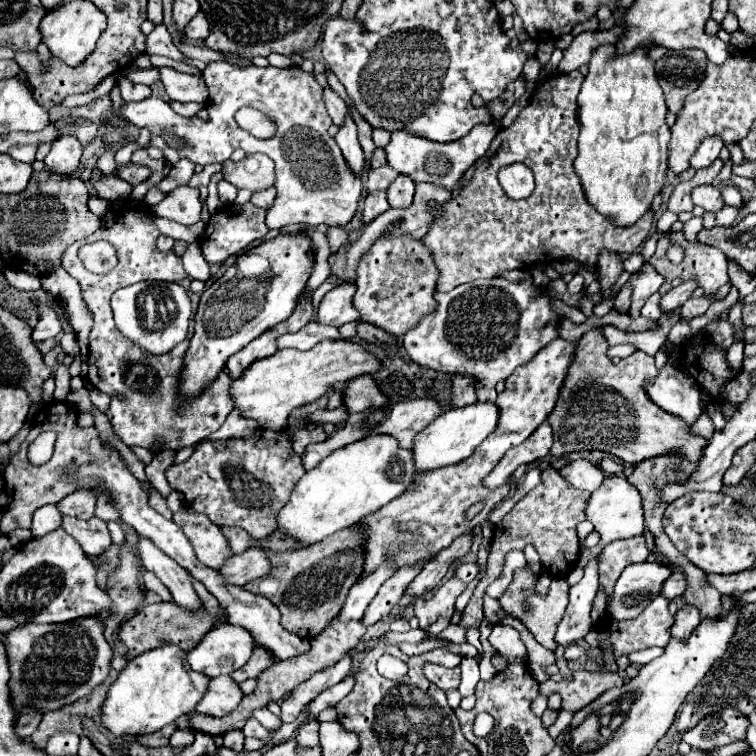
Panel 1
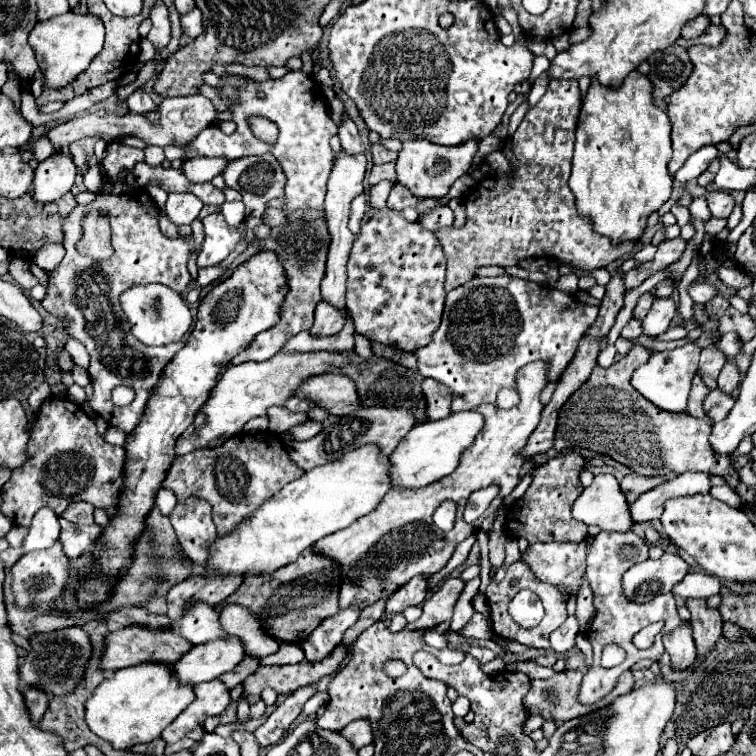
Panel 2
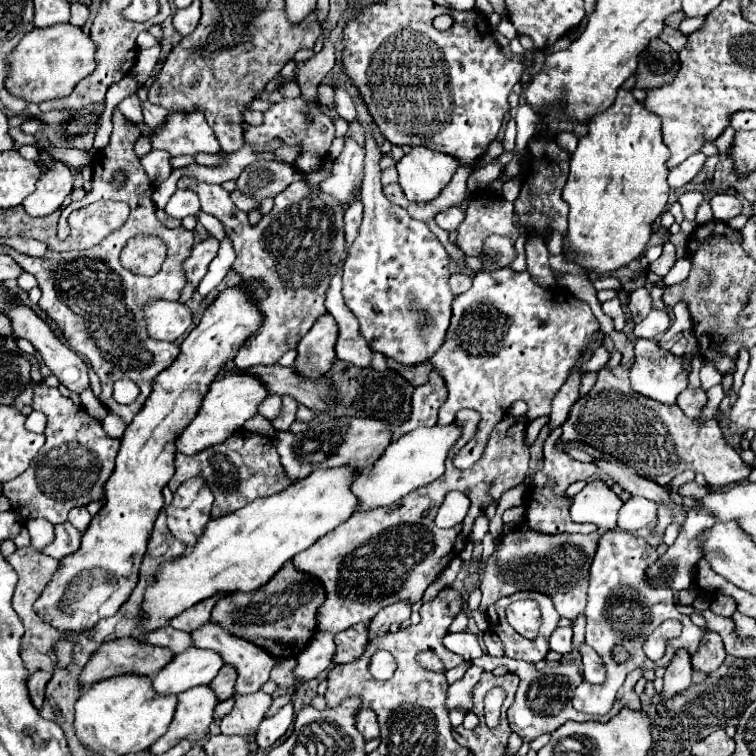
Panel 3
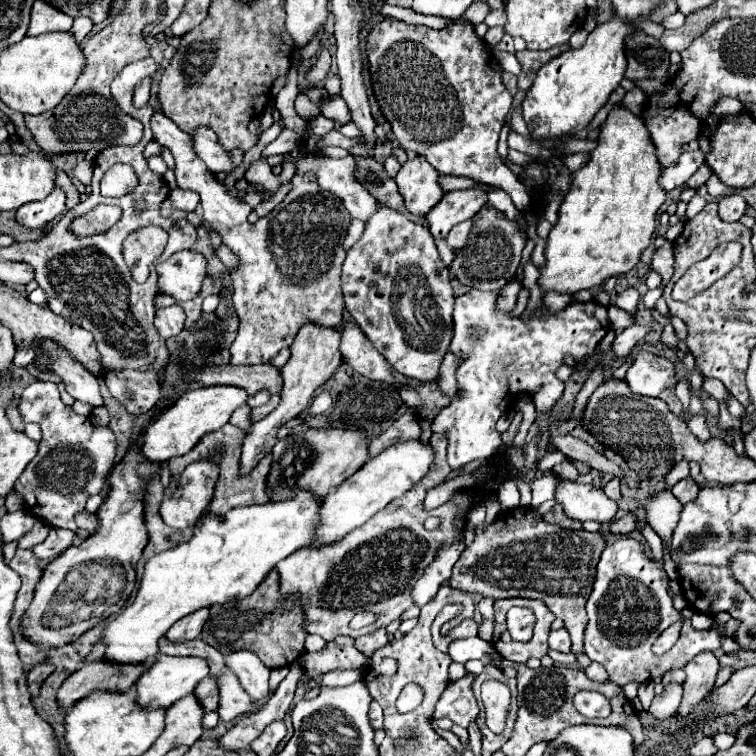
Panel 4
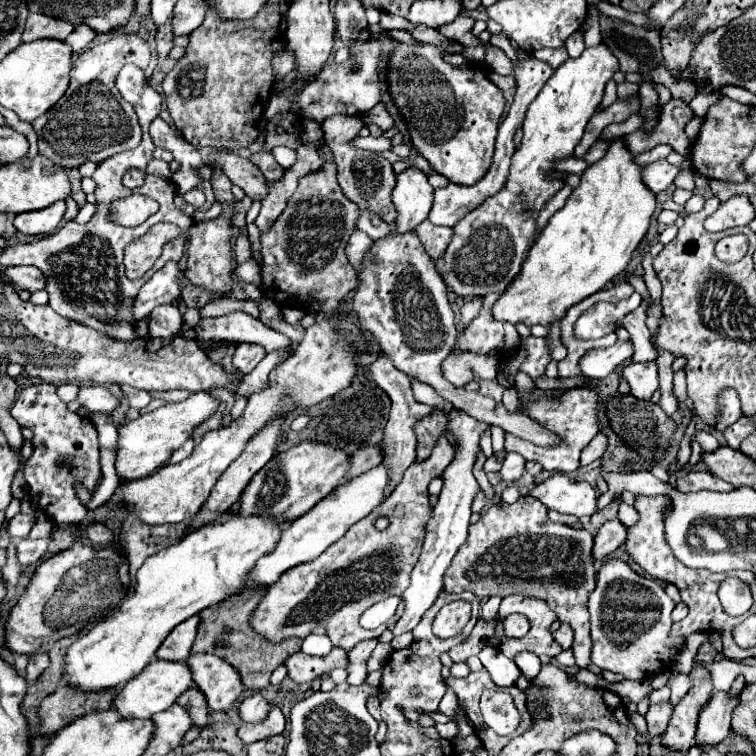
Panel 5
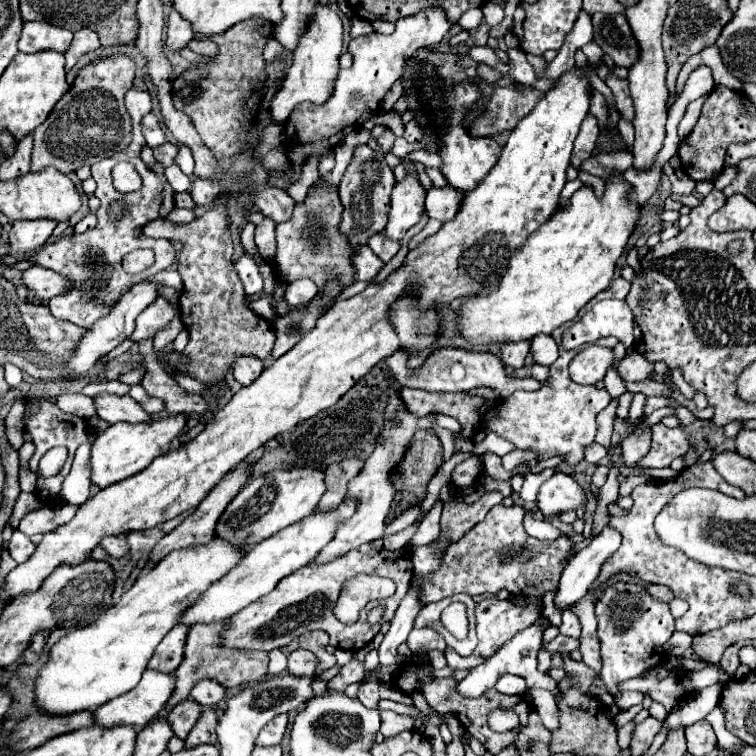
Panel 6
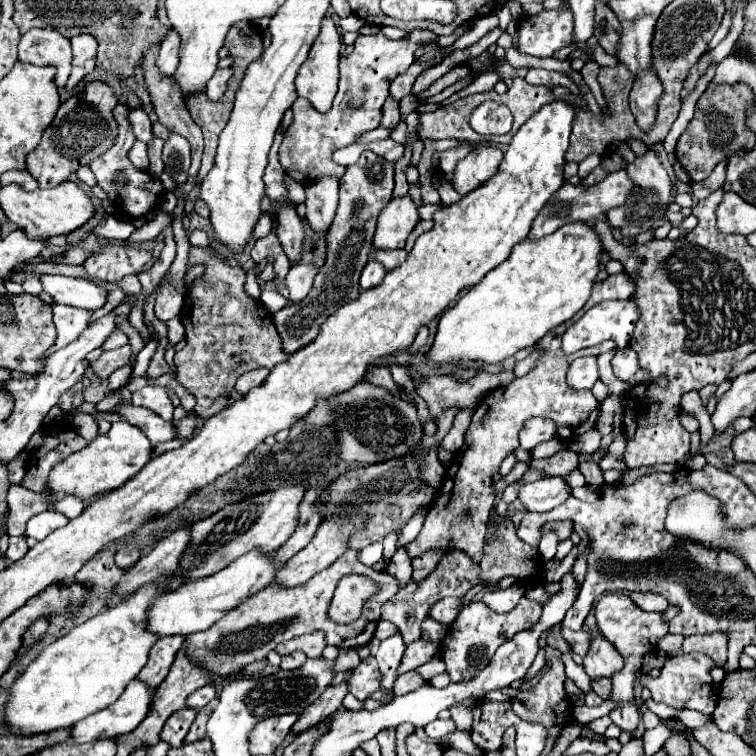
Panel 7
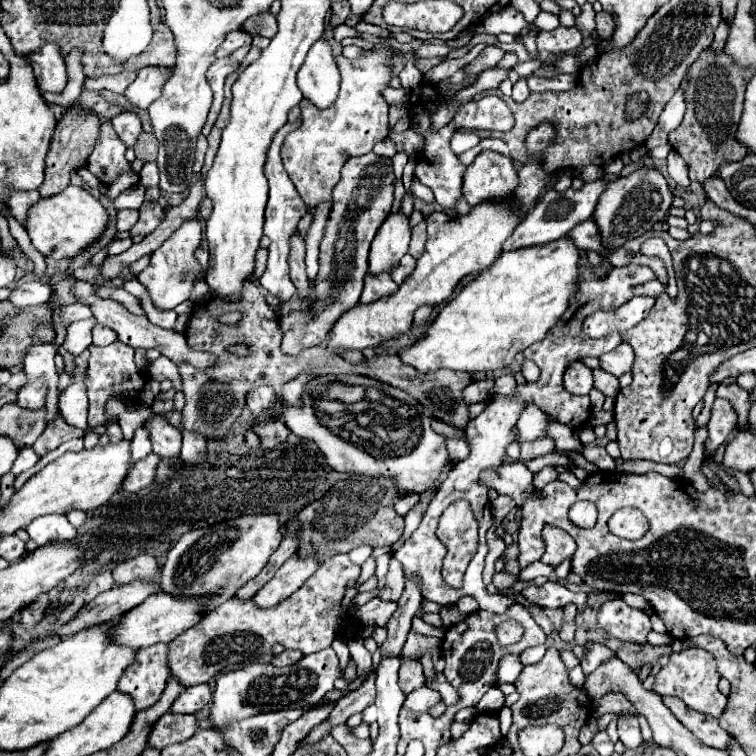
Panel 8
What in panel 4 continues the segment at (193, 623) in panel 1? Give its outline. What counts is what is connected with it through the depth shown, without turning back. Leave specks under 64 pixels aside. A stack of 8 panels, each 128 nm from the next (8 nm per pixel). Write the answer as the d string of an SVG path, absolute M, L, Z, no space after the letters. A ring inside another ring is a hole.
M94 660L80 670L76 670L56 694L56 702L62 710L68 710L78 700L90 696L96 690L104 692L128 692L140 674L146 670L144 664L130 666L130 664L108 664L104 660Z

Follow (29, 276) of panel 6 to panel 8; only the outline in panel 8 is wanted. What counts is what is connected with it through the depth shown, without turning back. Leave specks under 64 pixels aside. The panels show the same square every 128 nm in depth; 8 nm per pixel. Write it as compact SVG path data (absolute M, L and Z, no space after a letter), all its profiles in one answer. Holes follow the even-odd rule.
M78 280L76 286L74 286L74 294L78 296L80 302L90 304L90 306L92 306L92 312L94 312L94 318L96 318L100 324L112 328L124 344L128 344L128 346L132 346L132 348L146 348L146 350L148 350L148 348L158 348L158 350L162 352L162 356L166 356L166 358L172 360L174 364L190 364L190 366L194 366L196 370L206 370L206 368L210 368L210 366L216 366L216 360L218 360L218 358L216 358L214 354L202 352L202 350L192 350L192 348L186 344L186 336L184 336L184 334L176 334L174 330L164 330L164 328L160 328L160 326L154 326L154 324L150 324L144 316L134 316L134 314L130 314L122 304L118 304L118 302L114 302L114 300L102 300L102 298L98 298L98 296L94 294L94 286L92 286L90 282Z

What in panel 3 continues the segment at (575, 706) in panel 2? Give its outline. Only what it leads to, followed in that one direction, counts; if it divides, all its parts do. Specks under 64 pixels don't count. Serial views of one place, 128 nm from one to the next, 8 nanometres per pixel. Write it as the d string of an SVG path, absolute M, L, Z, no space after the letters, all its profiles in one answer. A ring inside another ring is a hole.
M486 654L482 658L476 658L474 664L478 664L484 670L494 670L498 666L506 666L512 674L518 674L518 678L520 678L518 698L514 700L514 704L508 710L508 720L510 720L510 730L516 732L524 742L532 742L534 738L538 738L542 734L552 734L556 728L560 728L568 720L584 722L584 720L594 718L594 716L584 716L572 708L572 694L574 694L576 686L582 682L582 674L580 674L578 666L574 666L574 664L558 664L558 666L546 666L546 668L538 670L534 664L528 664L528 662L512 660L506 656L490 658Z

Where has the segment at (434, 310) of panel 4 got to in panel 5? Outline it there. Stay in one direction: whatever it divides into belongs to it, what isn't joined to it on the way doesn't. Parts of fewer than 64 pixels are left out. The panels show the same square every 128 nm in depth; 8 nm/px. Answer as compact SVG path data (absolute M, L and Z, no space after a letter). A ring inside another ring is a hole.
M392 232L384 240L374 242L364 260L364 270L358 274L358 288L352 312L356 314L360 326L374 336L380 350L392 358L398 370L402 370L410 378L418 378L420 382L430 384L460 412L490 426L500 426L504 432L520 436L532 444L556 444L556 436L552 436L552 432L548 432L546 428L540 428L540 424L536 424L528 416L520 412L508 412L500 402L492 400L490 396L456 388L448 384L448 380L444 380L440 364L454 348L458 338L454 326L454 312L448 302L446 284L440 280L440 274L432 266L430 256L424 252L414 232Z

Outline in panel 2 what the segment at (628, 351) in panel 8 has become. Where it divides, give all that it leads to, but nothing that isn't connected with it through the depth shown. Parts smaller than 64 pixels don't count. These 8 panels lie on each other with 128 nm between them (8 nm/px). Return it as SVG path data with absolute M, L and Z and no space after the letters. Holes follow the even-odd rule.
M571 266L573 268L574 273L580 277L580 276L592 276L595 278L596 283L599 285L603 285L605 286L606 284L608 284L608 282L611 279L610 274L608 273L608 271L605 268L600 268L600 269L596 269L593 271L583 271L580 270L579 268L576 268L574 266ZM686 344L682 348L666 350L666 352L654 352L650 354L646 364L634 370L630 384L658 408L668 410L668 412L684 412L688 406L690 382L698 368L698 358L700 358L700 348L696 344Z

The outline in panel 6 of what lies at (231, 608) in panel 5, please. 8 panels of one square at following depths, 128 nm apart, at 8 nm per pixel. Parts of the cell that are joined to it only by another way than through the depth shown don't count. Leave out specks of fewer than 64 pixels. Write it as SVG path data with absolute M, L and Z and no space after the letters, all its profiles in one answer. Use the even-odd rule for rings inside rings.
M224 622L220 624L196 624L190 628L188 632L188 640L186 640L186 648L184 648L184 660L182 664L174 670L176 676L176 686L174 692L170 696L170 700L166 702L164 710L158 714L158 720L166 720L168 712L184 702L192 690L192 686L204 678L210 678L216 682L220 682L224 688L238 688L238 686L248 686L248 684L258 684L260 680L266 678L268 672L268 654L266 652L236 652L236 650L228 650L228 648L220 648L218 638L220 632L224 630Z

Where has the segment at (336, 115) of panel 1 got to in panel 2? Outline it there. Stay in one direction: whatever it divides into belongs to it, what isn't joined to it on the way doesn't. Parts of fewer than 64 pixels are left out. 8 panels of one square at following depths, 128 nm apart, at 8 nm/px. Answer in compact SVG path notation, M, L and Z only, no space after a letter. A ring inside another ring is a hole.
M346 118L344 120L344 124L340 126L340 130L338 130L338 136L340 136L340 140L342 140L342 150L346 152L346 154L350 154L350 156L354 156L354 154L364 154L364 144L362 144L362 140L360 140L360 134L358 134L358 128L356 128L356 124L350 120L350 118Z

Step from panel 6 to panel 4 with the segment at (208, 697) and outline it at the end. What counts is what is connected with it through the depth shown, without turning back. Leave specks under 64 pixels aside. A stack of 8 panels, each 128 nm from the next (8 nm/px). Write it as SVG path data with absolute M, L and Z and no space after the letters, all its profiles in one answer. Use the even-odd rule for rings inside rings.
M164 638L160 642L160 652L170 654L170 656L198 656L208 662L210 676L216 678L216 682L218 682L218 694L220 694L218 714L222 720L230 722L230 720L254 710L252 698L240 686L238 676L226 666L224 656L216 648L204 644L202 640L190 640L184 644L168 644L168 640Z

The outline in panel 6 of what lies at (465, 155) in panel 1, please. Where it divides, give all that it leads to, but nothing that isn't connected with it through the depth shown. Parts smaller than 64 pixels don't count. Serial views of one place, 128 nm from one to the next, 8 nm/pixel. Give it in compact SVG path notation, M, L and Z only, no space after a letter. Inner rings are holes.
M406 174L404 182L394 186L384 236L390 240L402 240L406 230L420 220L424 210L424 194L426 192L414 174Z

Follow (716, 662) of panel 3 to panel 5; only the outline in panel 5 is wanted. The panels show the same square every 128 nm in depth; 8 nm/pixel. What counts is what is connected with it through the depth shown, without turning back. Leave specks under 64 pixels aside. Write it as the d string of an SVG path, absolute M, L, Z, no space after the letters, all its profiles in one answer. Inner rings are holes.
M696 664L690 672L690 678L694 680L694 686L674 708L662 738L662 746L670 750L688 750L692 746L692 736L696 734L696 716L700 714L700 706L710 698L710 692L714 690L706 668Z

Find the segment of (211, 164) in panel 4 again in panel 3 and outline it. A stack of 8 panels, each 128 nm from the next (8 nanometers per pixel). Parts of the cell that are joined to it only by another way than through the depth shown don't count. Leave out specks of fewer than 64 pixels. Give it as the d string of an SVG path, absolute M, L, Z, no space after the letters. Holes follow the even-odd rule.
M192 112L188 116L170 114L168 124L156 130L156 136L152 136L150 140L154 148L166 150L172 158L182 154L194 156L220 152L220 144L214 136L214 130L198 112Z

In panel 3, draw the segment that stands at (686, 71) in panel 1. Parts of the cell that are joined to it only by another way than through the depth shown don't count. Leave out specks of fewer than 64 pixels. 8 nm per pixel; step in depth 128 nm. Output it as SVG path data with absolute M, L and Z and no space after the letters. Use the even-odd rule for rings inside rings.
M660 38L650 40L646 50L638 56L636 68L636 88L660 88L670 84L676 76L676 68L680 68L678 52L674 52Z

